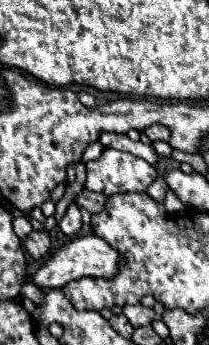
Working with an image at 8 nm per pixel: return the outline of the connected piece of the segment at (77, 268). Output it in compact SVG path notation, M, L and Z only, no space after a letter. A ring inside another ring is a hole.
M78 236L74 240L70 240L68 244L64 244L56 254L52 254L48 258L48 262L32 276L34 284L40 288L62 288L64 284L72 282L72 280L80 280L80 278L104 278L104 280L112 280L112 276L116 276L116 272L120 272L120 252L116 252L116 248L112 248L104 238L100 236Z

